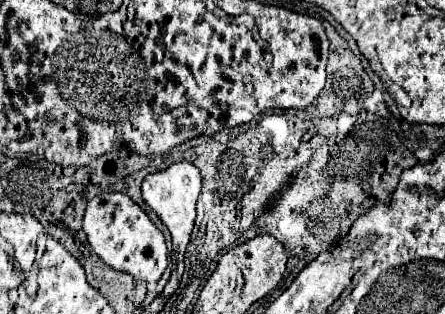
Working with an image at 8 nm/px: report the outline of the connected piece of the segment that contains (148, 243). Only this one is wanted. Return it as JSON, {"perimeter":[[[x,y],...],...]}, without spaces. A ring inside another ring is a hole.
{"perimeter":[[[126,193],[96,195],[84,213],[84,233],[96,255],[116,271],[126,271],[146,283],[156,283],[167,265],[167,246],[150,217]],[[122,231],[130,231],[122,237]]]}

